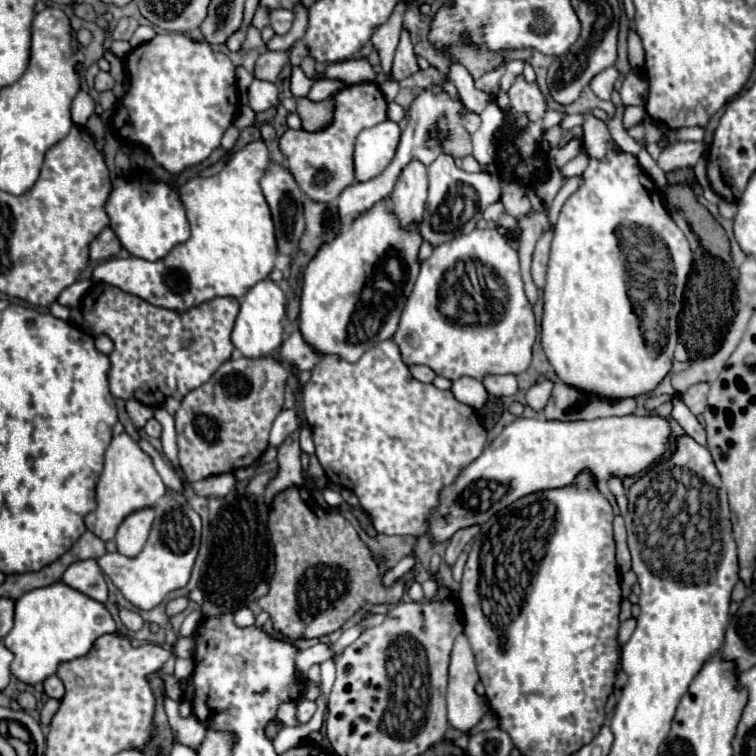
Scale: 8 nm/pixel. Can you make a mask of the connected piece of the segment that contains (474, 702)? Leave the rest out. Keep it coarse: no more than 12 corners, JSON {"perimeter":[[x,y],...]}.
{"perimeter":[[465,634],[449,662],[447,712],[467,732],[489,710]]}

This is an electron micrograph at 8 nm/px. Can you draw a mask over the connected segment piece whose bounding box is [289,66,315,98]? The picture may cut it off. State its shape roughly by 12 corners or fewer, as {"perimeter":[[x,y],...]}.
{"perimeter":[[293,68],[289,82],[295,98],[309,94],[315,80]]}

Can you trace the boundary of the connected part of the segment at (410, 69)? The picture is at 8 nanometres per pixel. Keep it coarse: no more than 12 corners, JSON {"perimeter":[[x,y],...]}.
{"perimeter":[[401,32],[401,42],[393,60],[391,78],[419,72],[409,34]]}

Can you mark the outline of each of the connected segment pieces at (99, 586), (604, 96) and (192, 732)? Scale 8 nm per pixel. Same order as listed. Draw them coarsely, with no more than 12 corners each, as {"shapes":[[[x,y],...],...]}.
{"shapes":[[[95,560],[71,564],[63,582],[101,604],[105,576]],[[615,66],[599,72],[589,88],[601,100],[611,100],[613,84],[619,78]],[[165,700],[169,724],[177,742],[199,750],[205,738],[201,722],[191,724],[179,714],[179,704]]]}

